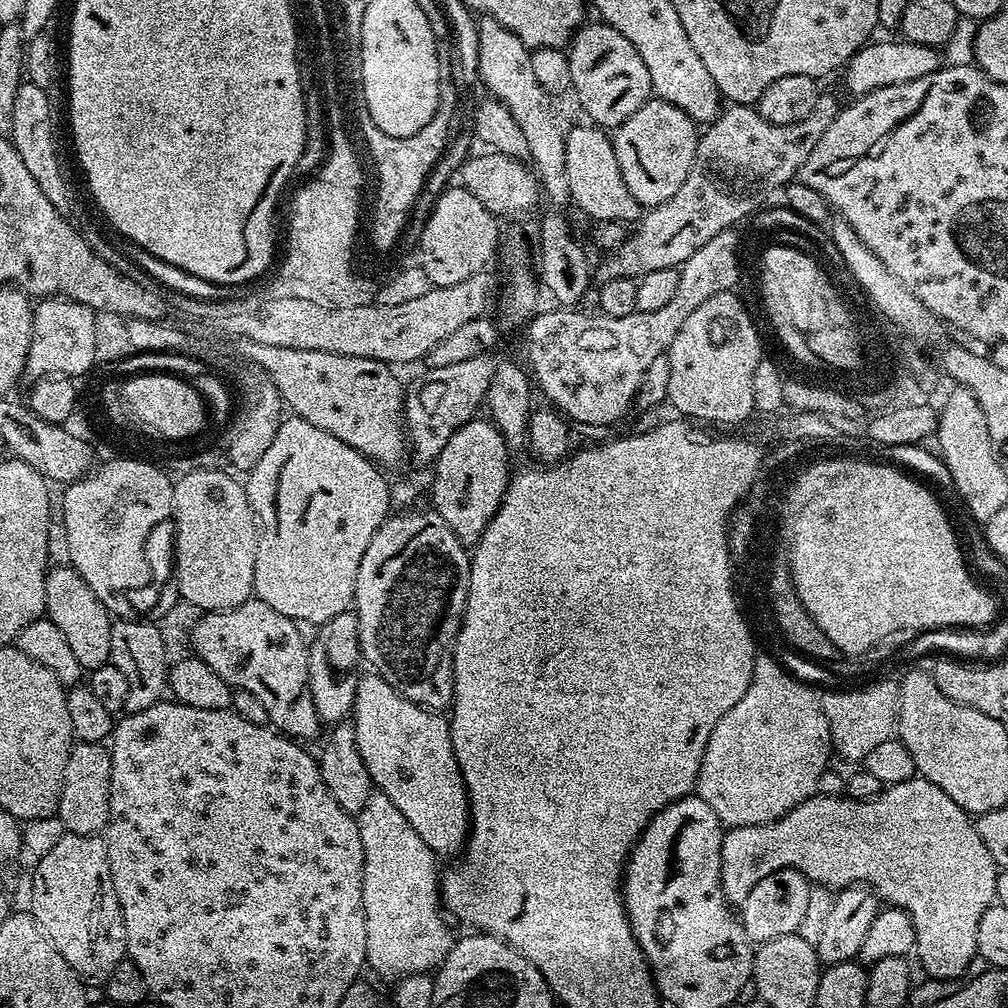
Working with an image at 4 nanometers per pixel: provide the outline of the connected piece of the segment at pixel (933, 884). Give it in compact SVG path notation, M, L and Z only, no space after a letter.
M913 778L887 785L872 800L850 800L843 795L813 794L782 818L758 826L738 826L724 832L720 851L720 881L729 905L738 906L770 874L793 868L813 885L829 890L863 884L881 901L901 908L910 918L916 935L914 956L932 976L952 980L974 960L978 922L991 904L996 903L998 865L986 841L976 833L973 817L934 782Z

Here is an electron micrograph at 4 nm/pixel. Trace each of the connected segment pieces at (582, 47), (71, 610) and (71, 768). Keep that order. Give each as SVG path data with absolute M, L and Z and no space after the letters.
M607 22L585 23L573 35L566 48L572 79L571 91L576 92L584 112L593 125L605 130L615 130L633 116L653 95L646 62L638 50Z
M49 567L44 611L47 619L52 620L54 626L58 626L58 630L62 630L62 638L66 638L66 643L70 646L70 651L74 653L74 658L78 658L81 669L100 668L103 664L109 663L110 630L114 623L113 617L90 590L90 586L86 586L86 582L76 573L75 568Z
M104 742L95 744L73 743L66 758L66 770L62 774L60 800L56 803L55 815L60 816L60 824L65 833L73 836L94 836L103 833L110 818L110 778L112 777L112 754Z

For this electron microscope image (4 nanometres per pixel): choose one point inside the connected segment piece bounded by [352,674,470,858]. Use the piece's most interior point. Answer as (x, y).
(407, 750)

